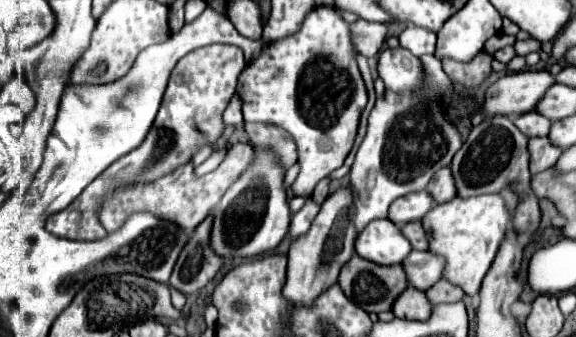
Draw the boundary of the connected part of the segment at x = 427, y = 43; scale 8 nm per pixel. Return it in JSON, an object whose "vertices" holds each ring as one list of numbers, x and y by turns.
{"vertices":[[407,25,407,29,399,35,401,47,409,49,415,57,433,55,435,53,435,33,417,25]]}

